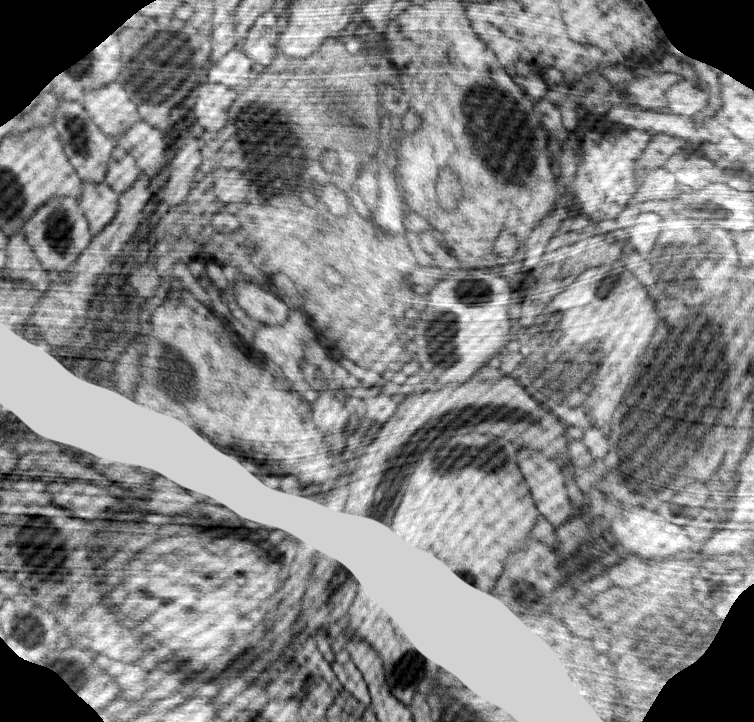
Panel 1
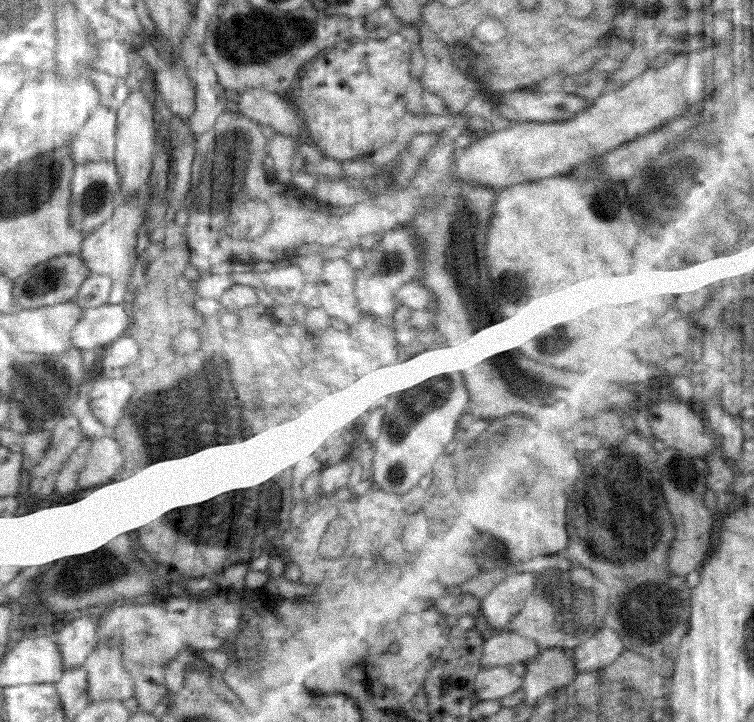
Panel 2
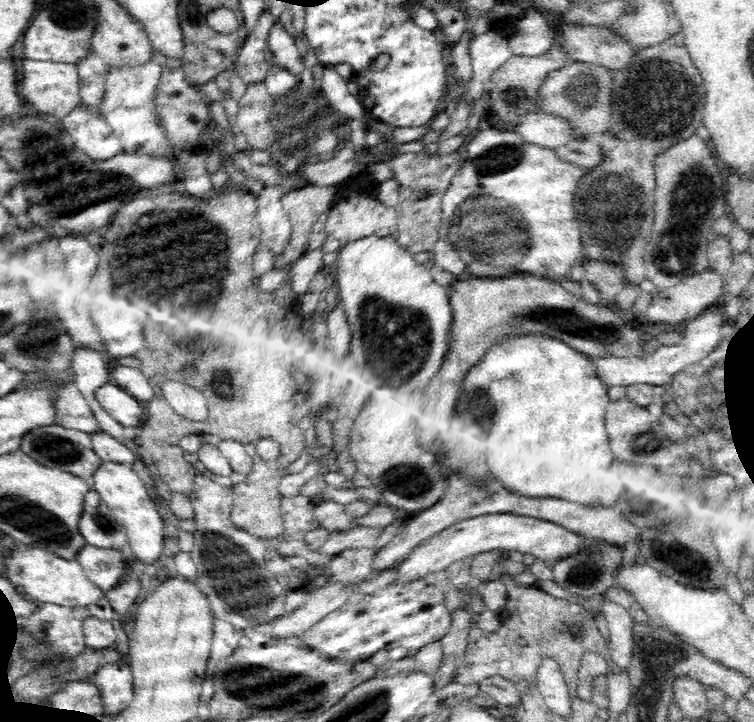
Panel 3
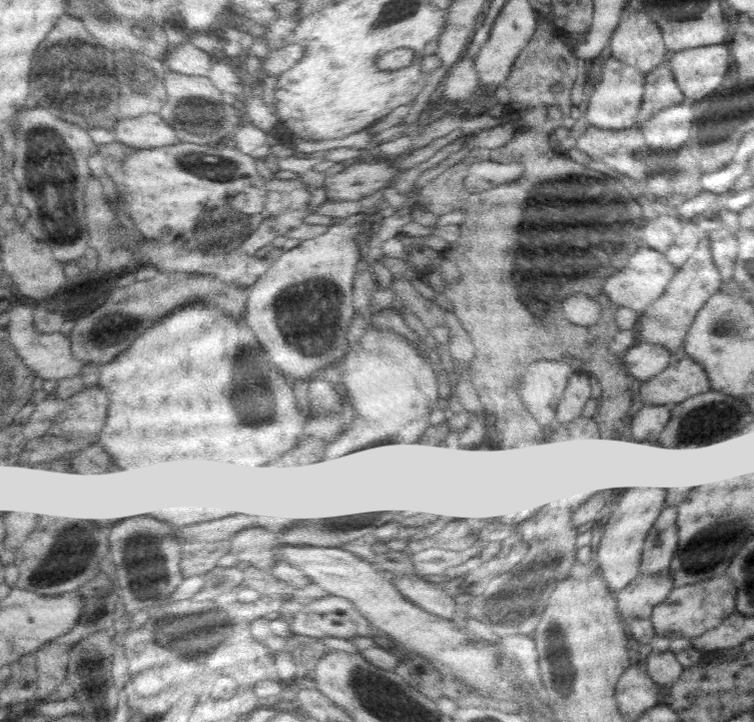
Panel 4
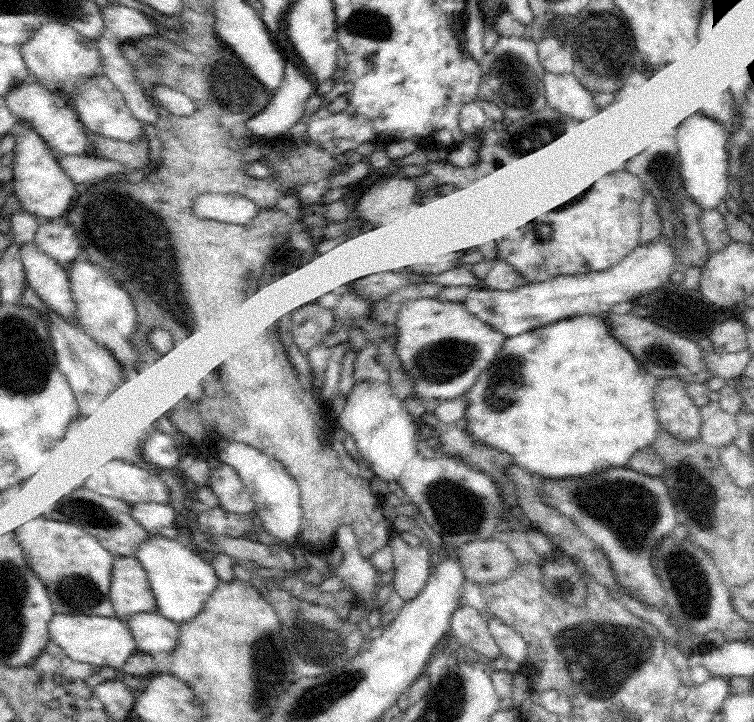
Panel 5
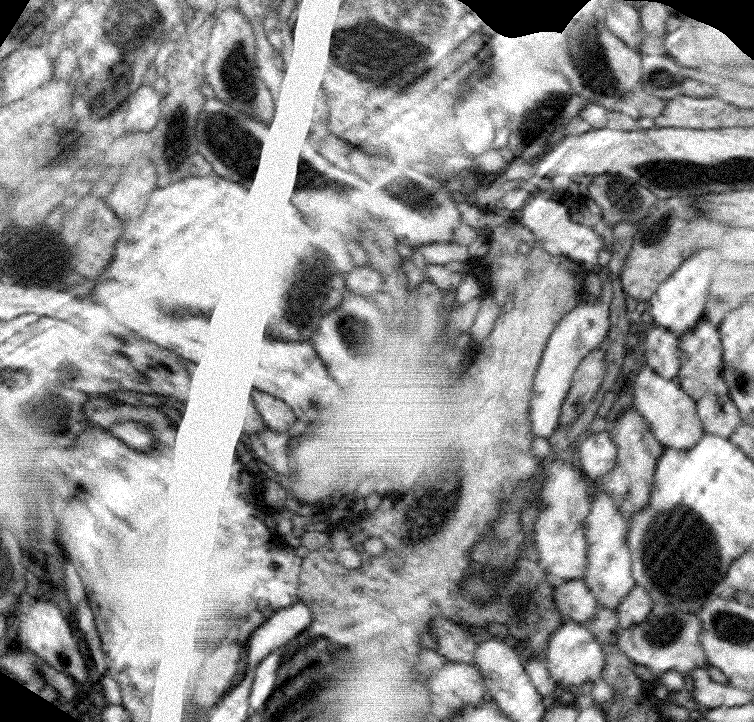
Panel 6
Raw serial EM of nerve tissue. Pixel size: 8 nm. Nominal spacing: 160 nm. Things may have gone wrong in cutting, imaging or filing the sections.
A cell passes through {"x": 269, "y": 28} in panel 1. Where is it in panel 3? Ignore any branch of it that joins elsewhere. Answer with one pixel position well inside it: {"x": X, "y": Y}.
{"x": 82, "y": 261}

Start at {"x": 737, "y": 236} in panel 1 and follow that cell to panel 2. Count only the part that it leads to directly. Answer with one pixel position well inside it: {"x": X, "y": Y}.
{"x": 595, "y": 652}

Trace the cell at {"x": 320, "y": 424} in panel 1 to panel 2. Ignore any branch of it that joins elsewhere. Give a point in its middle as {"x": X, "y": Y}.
{"x": 338, "y": 301}

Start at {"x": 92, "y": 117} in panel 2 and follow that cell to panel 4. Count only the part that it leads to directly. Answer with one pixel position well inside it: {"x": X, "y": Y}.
{"x": 639, "y": 598}

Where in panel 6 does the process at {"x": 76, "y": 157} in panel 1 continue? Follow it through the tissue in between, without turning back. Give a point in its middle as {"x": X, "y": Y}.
{"x": 701, "y": 373}

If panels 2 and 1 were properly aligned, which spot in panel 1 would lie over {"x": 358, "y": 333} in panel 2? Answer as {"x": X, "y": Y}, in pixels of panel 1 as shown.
{"x": 374, "y": 359}

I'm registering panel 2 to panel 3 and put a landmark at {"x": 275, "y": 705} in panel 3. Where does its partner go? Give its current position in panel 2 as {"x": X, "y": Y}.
{"x": 271, "y": 24}

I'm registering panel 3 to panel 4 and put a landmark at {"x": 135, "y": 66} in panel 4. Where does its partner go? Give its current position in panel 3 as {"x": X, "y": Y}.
{"x": 598, "y": 67}

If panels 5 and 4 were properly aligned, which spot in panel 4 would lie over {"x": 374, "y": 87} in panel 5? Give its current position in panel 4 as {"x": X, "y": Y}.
{"x": 380, "y": 86}

